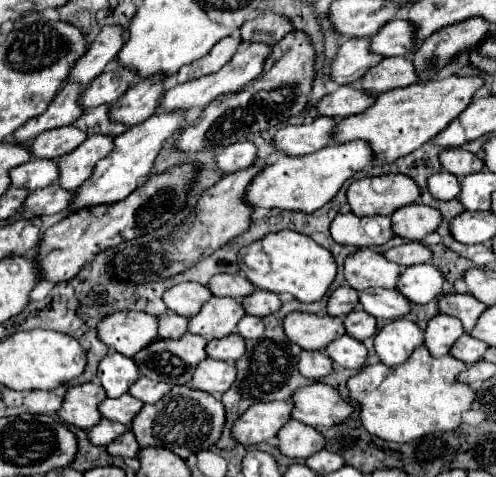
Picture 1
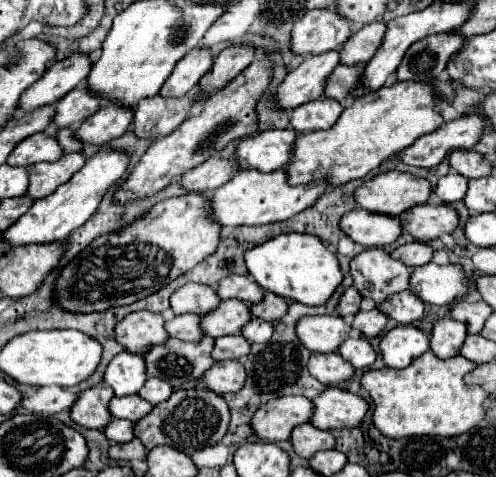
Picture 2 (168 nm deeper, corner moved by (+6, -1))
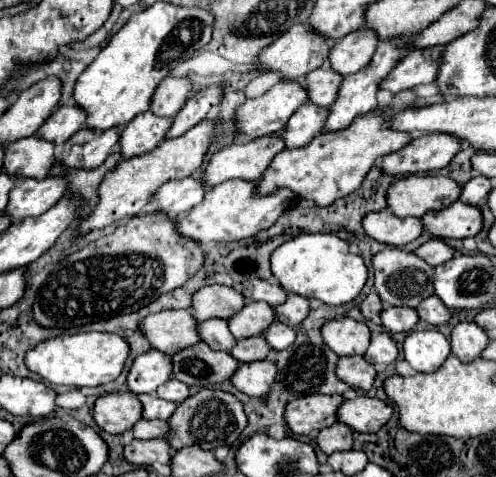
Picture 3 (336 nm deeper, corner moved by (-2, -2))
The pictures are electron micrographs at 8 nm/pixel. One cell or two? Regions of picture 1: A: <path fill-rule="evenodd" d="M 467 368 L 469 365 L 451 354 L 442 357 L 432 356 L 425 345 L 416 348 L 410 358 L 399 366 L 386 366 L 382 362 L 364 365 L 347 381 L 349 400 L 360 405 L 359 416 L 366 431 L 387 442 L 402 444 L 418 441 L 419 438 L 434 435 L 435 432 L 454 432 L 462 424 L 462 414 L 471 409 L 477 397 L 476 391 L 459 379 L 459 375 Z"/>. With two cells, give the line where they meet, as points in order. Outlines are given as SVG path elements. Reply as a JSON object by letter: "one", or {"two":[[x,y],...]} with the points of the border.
{"A":"one"}

